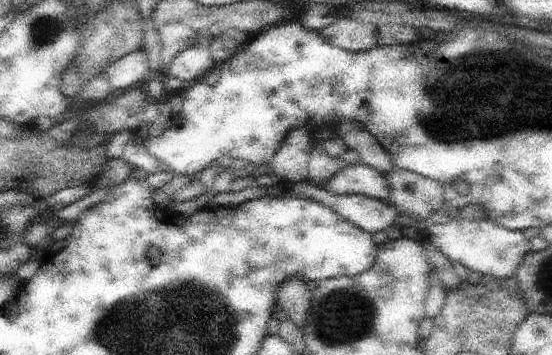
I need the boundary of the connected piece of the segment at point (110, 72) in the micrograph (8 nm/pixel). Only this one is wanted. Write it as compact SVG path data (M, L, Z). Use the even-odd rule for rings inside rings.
M140 48L119 58L107 68L105 76L108 77L113 90L118 91L147 81L150 78L150 67L145 50Z

